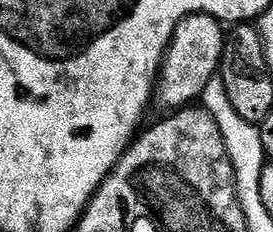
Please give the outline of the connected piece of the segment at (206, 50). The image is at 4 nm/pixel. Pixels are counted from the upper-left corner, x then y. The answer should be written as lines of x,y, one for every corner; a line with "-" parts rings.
188,16
178,22
164,53
164,63
160,65
160,75
154,84
154,96
164,110
179,110
189,107
217,79
220,59
224,53
226,28
213,16

